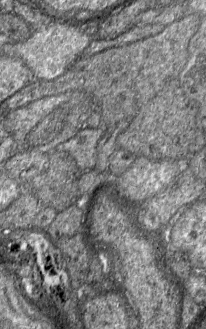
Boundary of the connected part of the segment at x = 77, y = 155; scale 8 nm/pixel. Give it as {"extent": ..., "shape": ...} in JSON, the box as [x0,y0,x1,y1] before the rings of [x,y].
{"extent":[55,125,104,172],"shape":[[[103,125],[96,128],[84,126],[75,136],[55,149],[62,149],[70,154],[80,172],[93,170],[97,161],[97,145],[104,132]]]}

